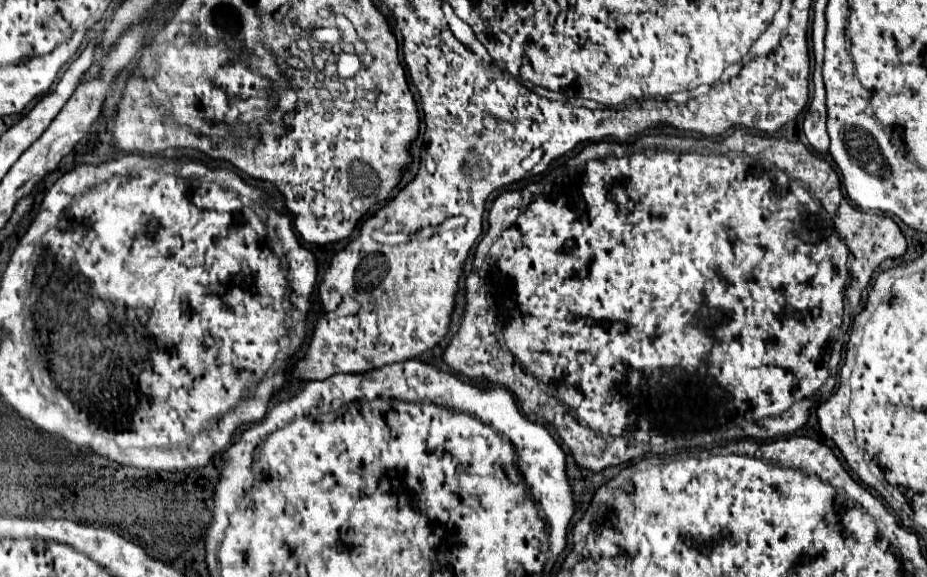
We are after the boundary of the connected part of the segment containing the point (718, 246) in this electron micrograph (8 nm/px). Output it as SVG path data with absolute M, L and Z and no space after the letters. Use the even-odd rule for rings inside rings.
M746 130L736 131L734 135L722 140L724 153L703 155L701 138L660 135L662 142L666 142L666 147L672 148L644 149L644 151L634 153L636 149L624 147L626 153L630 151L632 153L630 155L622 153L612 159L588 159L588 151L606 151L606 143L594 143L596 147L588 145L576 157L568 159L564 165L548 171L548 175L540 179L542 193L524 209L524 213L516 219L516 223L512 223L512 227L502 231L498 241L490 247L490 257L486 259L488 267L482 267L482 259L474 263L470 275L466 277L466 307L460 319L458 333L450 339L448 347L444 349L444 361L452 369L456 369L458 373L470 379L484 379L490 383L504 385L512 389L518 395L518 399L522 395L522 389L536 389L536 383L538 387L546 387L546 389L550 387L550 393L556 395L556 403L554 403L554 397L548 401L546 423L550 423L556 429L564 445L570 449L576 465L590 469L590 471L602 471L606 467L620 465L620 463L644 457L648 453L662 455L662 453L670 453L676 449L710 445L710 443L744 439L744 437L774 439L778 435L790 435L802 429L808 423L810 409L814 407L812 395L828 379L828 367L826 367L828 363L824 359L826 359L830 341L840 333L844 297L846 297L850 311L852 313L858 311L860 295L868 287L874 269L884 259L902 257L906 253L906 239L900 227L896 225L896 221L882 213L864 213L862 209L852 205L842 195L840 179L834 167L822 155L810 151L802 141L790 141L786 137L752 135ZM744 153L762 157L770 163L754 159ZM790 175L792 179L802 181L808 187L808 191L806 187L802 187L802 183L792 181ZM566 395L576 395L576 403L568 401Z

